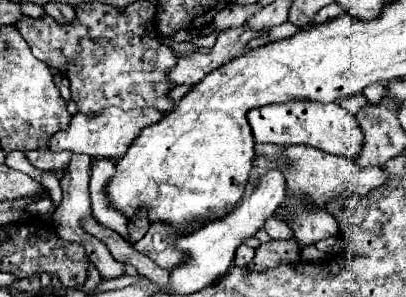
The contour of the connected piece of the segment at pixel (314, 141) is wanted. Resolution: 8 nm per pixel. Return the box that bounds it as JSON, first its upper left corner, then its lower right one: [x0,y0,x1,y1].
[247,100,363,160]

